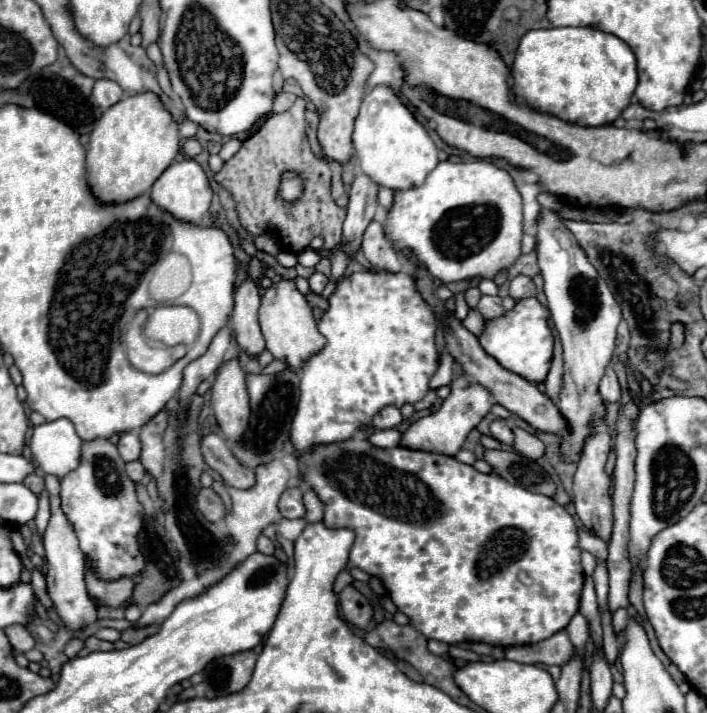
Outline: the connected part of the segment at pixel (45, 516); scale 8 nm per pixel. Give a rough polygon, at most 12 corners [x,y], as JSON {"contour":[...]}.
{"contour":[[40,493],[36,527],[40,533],[50,519],[50,495]]}

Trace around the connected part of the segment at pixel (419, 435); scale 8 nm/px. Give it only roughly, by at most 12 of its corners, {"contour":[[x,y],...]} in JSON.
{"contour":[[458,373],[436,413],[400,445],[456,455],[490,413],[492,393]]}

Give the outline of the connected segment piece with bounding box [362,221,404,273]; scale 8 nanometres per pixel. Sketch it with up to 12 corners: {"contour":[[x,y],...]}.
{"contour":[[382,223],[362,235],[362,251],[378,271],[402,271]]}

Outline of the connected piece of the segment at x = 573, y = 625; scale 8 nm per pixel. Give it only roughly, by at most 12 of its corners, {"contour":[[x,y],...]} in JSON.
{"contour":[[576,613],[566,631],[576,649],[584,655],[588,621]]}

